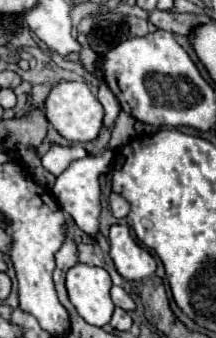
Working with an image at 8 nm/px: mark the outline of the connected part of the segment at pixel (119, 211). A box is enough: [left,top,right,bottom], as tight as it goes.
[109,193,129,219]

